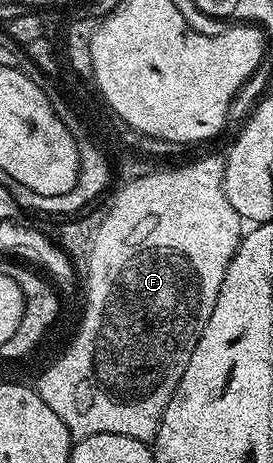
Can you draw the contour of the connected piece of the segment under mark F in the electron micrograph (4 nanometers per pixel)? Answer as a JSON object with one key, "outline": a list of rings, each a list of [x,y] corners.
{"outline":[[[207,154],[202,157],[199,163],[195,164],[195,168],[182,168],[179,172],[171,172],[171,176],[150,176],[147,180],[139,180],[139,184],[131,184],[131,188],[127,188],[127,192],[123,192],[123,196],[119,196],[119,200],[115,200],[115,212],[111,212],[111,216],[107,216],[107,224],[103,224],[99,228],[99,240],[94,240],[93,251],[91,252],[91,308],[81,312],[80,324],[83,325],[83,336],[78,336],[75,340],[75,349],[69,352],[64,360],[59,360],[59,365],[52,369],[48,376],[43,376],[43,396],[41,402],[45,402],[45,406],[49,406],[53,410],[53,414],[57,414],[57,418],[61,418],[61,422],[65,422],[65,426],[70,430],[72,437],[82,438],[84,436],[92,436],[93,434],[125,434],[125,438],[137,438],[144,442],[154,441],[159,429],[159,419],[165,414],[165,406],[169,402],[169,398],[173,398],[173,394],[181,382],[181,374],[185,374],[185,366],[189,366],[189,358],[205,330],[205,322],[209,322],[209,314],[213,314],[213,305],[217,302],[217,294],[221,294],[221,282],[225,282],[225,270],[235,256],[235,251],[239,249],[239,241],[245,235],[244,221],[240,220],[237,210],[233,210],[233,206],[229,206],[229,198],[225,198],[223,162],[224,157],[222,155],[208,156]]]}

